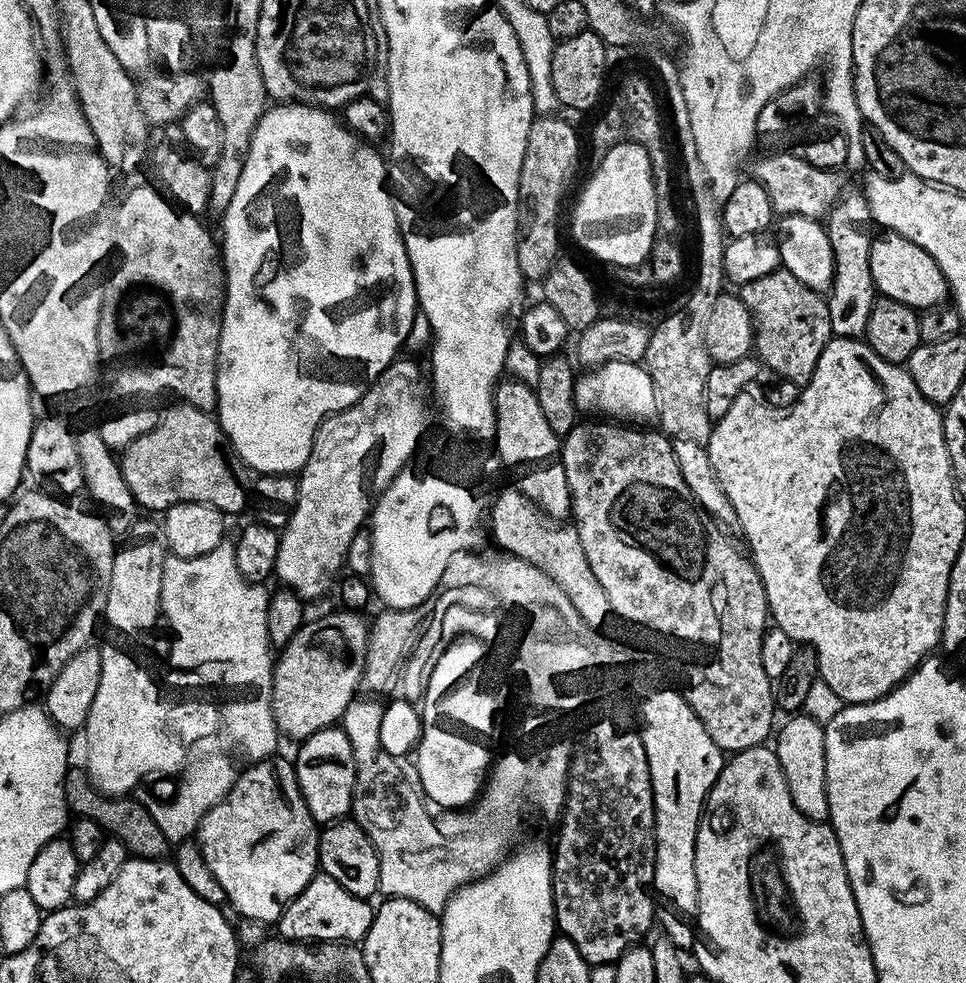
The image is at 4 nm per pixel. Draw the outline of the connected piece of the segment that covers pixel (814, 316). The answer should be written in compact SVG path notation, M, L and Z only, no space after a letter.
M782 266L770 274L762 274L762 278L754 278L754 282L739 285L738 295L752 319L755 359L779 379L801 386L807 384L822 350L833 339L827 299L810 290L806 282L798 282L798 278Z

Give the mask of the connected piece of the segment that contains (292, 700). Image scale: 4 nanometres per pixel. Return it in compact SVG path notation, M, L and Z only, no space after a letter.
M339 610L340 612L332 612L329 616L320 616L317 620L309 619L298 630L298 634L294 634L294 638L290 638L290 642L286 642L286 646L279 649L278 655L275 657L272 666L272 709L274 710L274 722L276 723L277 733L281 737L289 736L295 742L302 742L306 738L310 738L314 734L318 734L318 730L323 728L331 728L339 725L344 718L344 712L350 706L350 702L355 698L356 693L360 691L360 679L364 676L364 659L366 658L366 650L368 649L368 630L369 621L363 620L361 613L356 610Z

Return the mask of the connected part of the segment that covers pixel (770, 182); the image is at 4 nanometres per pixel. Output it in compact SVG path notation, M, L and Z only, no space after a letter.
M776 150L773 151L776 152L773 156L762 157L753 166L751 175L770 194L772 211L777 217L801 216L802 218L814 218L815 220L823 221L845 191L846 185L844 185L843 178L840 177L841 173L830 168L814 166L810 162L806 162L803 155L796 153L795 156L794 153L788 151L792 150Z

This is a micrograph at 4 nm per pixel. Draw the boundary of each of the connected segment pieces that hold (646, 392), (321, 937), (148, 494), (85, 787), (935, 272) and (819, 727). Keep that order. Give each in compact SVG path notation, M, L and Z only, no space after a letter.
M616 359L608 360L604 364L600 364L591 370L585 371L583 374L577 375L576 384L573 385L573 388L576 406L581 413L597 412L600 415L597 417L611 418L616 422L631 422L636 426L647 425L647 420L651 421L655 417L654 382L650 382L648 369L639 363Z
M317 871L316 877L294 898L284 905L278 921L279 939L297 942L360 942L372 925L373 905L358 898L334 882L330 874Z
M172 402L169 405L165 412L163 409L159 413L155 426L130 442L118 460L122 478L126 478L126 486L130 486L130 494L136 499L137 505L157 514L167 512L175 504L186 502L209 504L225 514L242 511L244 496L246 500L246 484L240 481L239 474L232 469L233 457L226 447L226 437L220 428L219 419L211 411L195 408L192 404Z
M69 767L68 773L64 775L64 807L73 817L85 816L91 820L97 820L104 827L105 833L113 840L121 840L128 848L129 853L133 857L141 860L158 860L167 857L169 854L170 842L162 834L162 830L158 826L158 822L154 822L154 818L150 814L147 804L137 803L132 798L105 798L92 787L88 773L83 767Z
M885 231L880 235L873 239L870 252L870 272L874 274L879 295L889 296L917 310L934 308L949 299L948 282L939 263L922 246L915 245L910 238L899 236L894 231Z
M792 714L784 725L779 725L775 733L774 751L782 766L782 774L786 778L786 786L790 786L790 798L794 798L794 806L806 818L821 822L828 820L828 795L826 794L826 738L824 725L814 718L803 714Z

